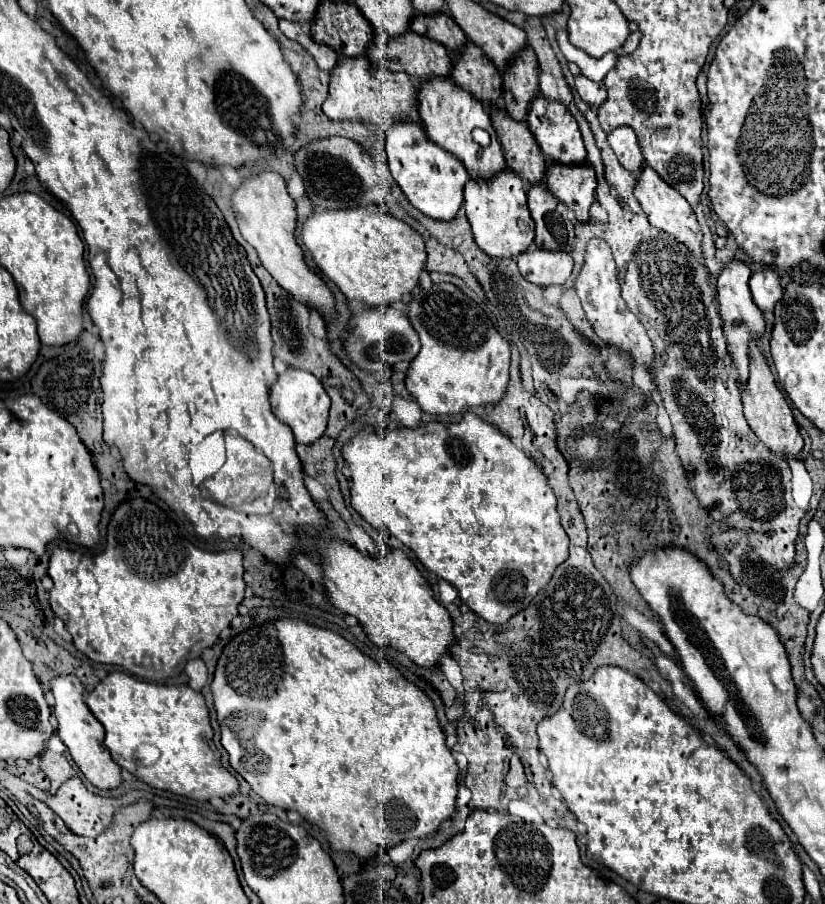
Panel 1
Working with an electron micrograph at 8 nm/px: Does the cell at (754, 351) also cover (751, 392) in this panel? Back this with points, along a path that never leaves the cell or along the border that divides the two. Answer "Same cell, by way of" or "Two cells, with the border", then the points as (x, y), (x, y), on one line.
Same cell, by way of (760, 372)

